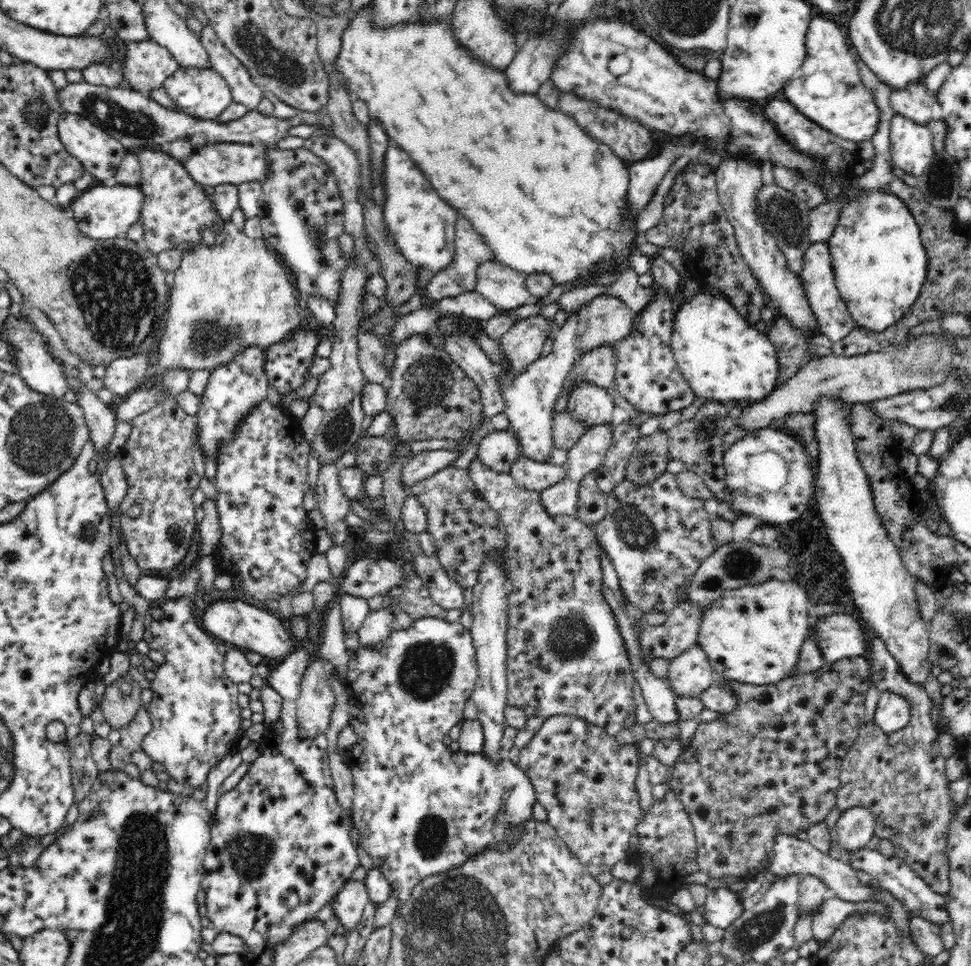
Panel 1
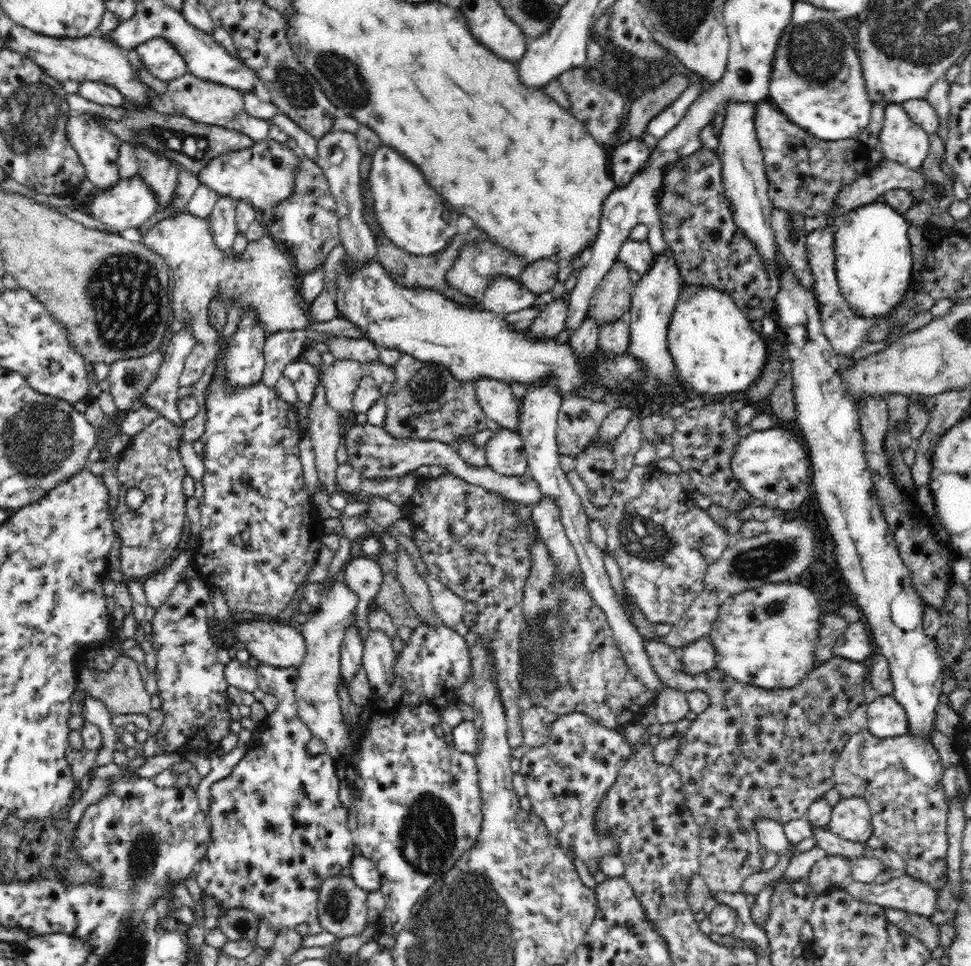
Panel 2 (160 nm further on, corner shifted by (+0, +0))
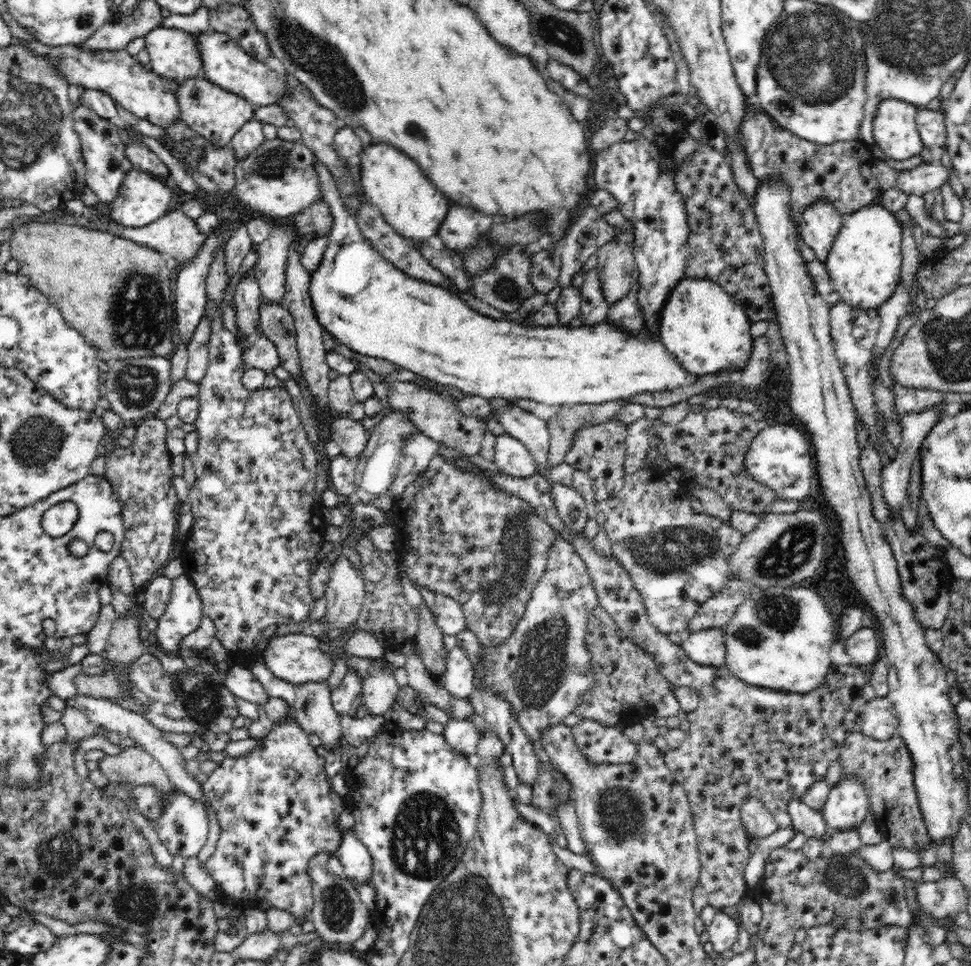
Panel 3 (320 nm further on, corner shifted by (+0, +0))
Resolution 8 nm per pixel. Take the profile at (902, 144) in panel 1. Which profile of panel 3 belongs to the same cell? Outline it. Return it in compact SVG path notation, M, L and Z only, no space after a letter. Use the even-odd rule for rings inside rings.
M896 98L880 102L872 130L873 148L877 154L895 161L920 155L925 147L916 125L918 109Z

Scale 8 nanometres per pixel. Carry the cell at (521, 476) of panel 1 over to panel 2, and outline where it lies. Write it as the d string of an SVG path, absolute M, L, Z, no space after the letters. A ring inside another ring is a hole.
M635 465L628 478L615 481L615 491L610 504L594 506L590 500L590 491L584 479L574 470L567 474L568 480L580 496L580 501L591 519L599 520L606 530L607 551L617 560L623 577L623 584L636 603L637 609L649 621L655 624L668 624L672 627L682 620L692 602L706 591L706 574L712 564L722 557L724 550L730 547L736 537L722 528L707 512L694 502L694 495L683 484L683 476L663 473L655 466Z

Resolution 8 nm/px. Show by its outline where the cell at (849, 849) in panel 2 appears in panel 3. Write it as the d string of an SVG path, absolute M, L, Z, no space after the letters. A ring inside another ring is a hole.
M801 797L792 798L786 808L791 816L790 826L792 828L798 832L803 832L806 838L820 837L822 841L826 842L829 838L829 834L826 833L829 828L820 810L814 810L804 804Z

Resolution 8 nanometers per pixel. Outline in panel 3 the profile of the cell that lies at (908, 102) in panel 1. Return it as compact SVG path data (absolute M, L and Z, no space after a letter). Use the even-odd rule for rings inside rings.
M919 108L916 114L916 125L924 147L945 148L947 132L945 117L941 110L926 110Z

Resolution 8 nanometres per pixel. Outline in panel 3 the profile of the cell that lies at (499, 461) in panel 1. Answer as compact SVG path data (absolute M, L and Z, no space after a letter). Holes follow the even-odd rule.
M508 433L496 437L493 462L511 477L526 478L535 473L535 462L531 452L525 444Z

